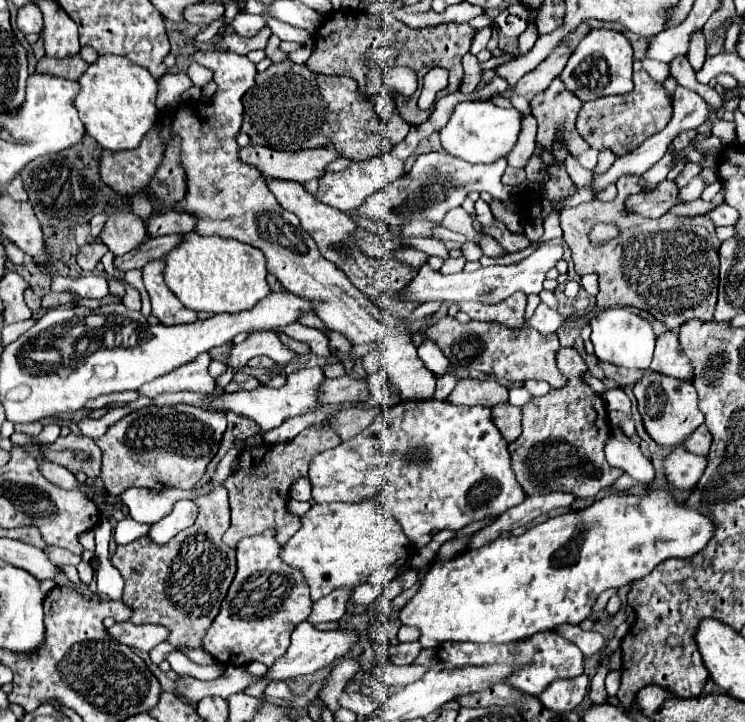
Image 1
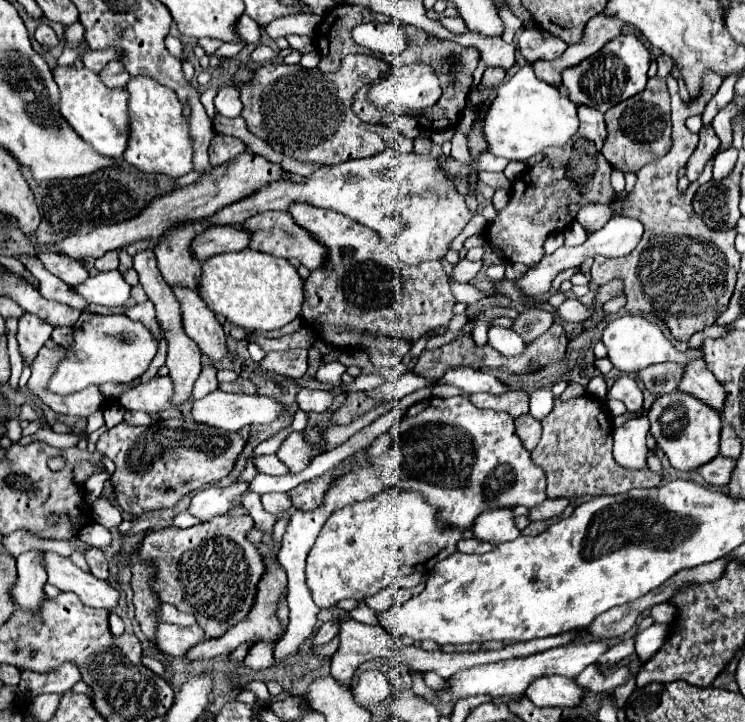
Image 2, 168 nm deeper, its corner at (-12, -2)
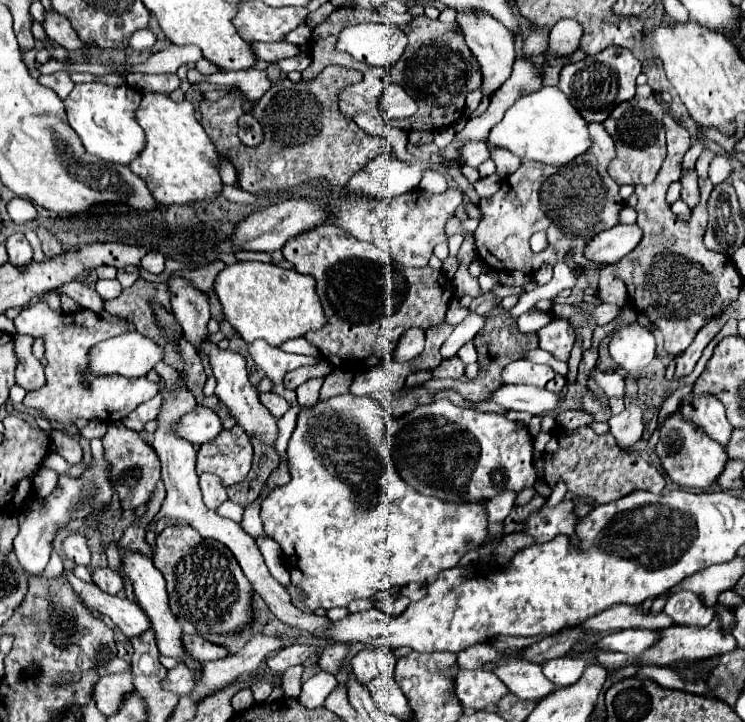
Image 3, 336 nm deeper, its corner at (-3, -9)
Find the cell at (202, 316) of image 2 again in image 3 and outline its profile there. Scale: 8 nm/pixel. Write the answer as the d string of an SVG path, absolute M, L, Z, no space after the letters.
M205 341L201 347L201 353L209 357L213 373L217 377L217 389L215 395L221 399L223 405L227 405L229 413L233 415L233 419L237 421L237 425L241 425L249 437L259 437L263 443L267 445L275 445L277 437L279 437L279 429L277 429L277 419L267 411L267 407L261 405L261 401L257 399L257 389L251 385L247 369L245 369L245 359L239 353L233 351L221 351L217 349L213 343Z

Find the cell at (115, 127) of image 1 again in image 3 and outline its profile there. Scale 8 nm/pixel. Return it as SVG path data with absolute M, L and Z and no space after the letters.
M145 93L137 109L137 121L145 129L147 147L139 159L131 161L131 171L143 175L151 183L151 191L163 205L183 205L191 201L207 201L221 193L219 151L195 119L195 107L189 101L175 103L169 95Z

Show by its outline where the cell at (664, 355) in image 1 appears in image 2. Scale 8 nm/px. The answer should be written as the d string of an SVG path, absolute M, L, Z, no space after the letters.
M702 358L686 362L684 372L682 372L682 380L678 384L678 390L692 394L694 398L702 400L704 404L710 404L718 412L724 406L726 392L720 386L720 382L714 378L714 374L706 368Z

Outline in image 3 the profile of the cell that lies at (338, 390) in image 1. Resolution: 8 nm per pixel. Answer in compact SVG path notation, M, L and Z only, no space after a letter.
M259 393L259 401L271 411L271 415L273 417L281 417L291 405L283 399L283 397L279 397L279 395L275 395L275 393Z

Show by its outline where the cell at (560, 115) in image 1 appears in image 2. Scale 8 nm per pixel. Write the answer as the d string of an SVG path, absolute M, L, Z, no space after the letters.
M578 104L578 132L564 146L550 146L544 150L546 160L524 170L524 176L514 182L510 204L498 212L496 220L486 228L490 244L504 252L506 262L536 264L544 256L544 240L550 232L564 230L576 216L576 204L596 200L608 204L614 196L610 186L612 166L600 154L606 128L604 114L596 108Z

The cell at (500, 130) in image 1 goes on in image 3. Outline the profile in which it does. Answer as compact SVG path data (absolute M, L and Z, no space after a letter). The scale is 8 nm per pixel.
M541 87L539 91L519 97L513 107L505 111L503 121L491 129L489 143L505 147L521 159L531 159L543 165L561 167L571 159L583 155L591 147L589 123L581 113L571 107L571 101L563 95L559 87Z

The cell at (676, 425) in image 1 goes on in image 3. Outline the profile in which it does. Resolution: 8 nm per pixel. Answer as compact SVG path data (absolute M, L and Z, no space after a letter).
M677 411L665 419L659 437L661 439L657 443L657 455L661 457L661 465L665 473L673 479L673 483L689 489L707 489L715 485L729 457L723 451L723 447L719 447L719 443L715 443L705 431L699 431L699 427L687 423L683 415Z

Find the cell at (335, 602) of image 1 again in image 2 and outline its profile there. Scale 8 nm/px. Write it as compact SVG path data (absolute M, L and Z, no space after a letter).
M328 620L328 622L324 622L324 624L318 628L318 634L314 636L312 644L314 644L314 646L322 646L322 644L330 642L330 640L338 634L338 628L340 628L338 620Z

